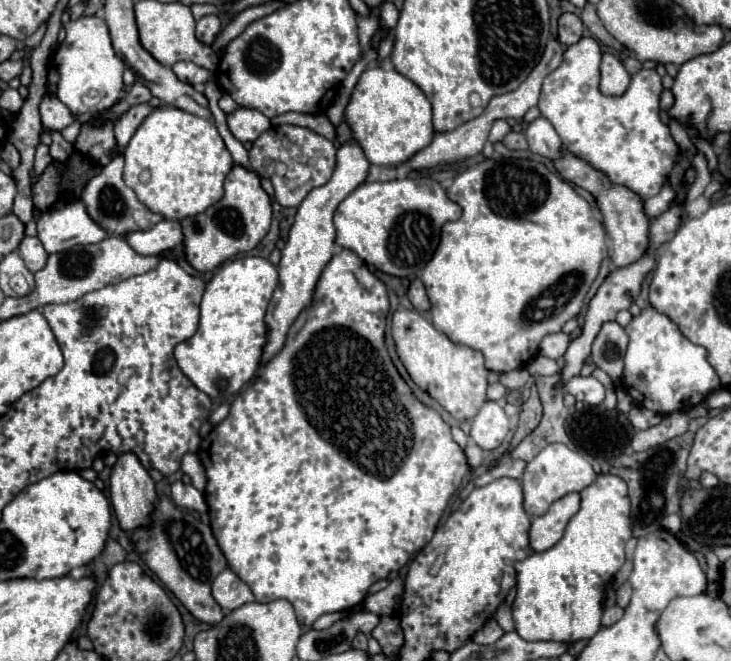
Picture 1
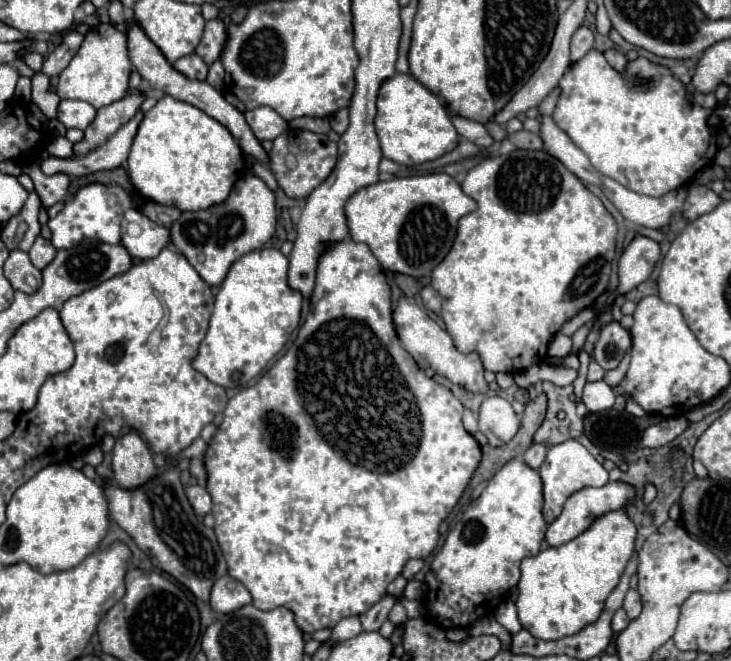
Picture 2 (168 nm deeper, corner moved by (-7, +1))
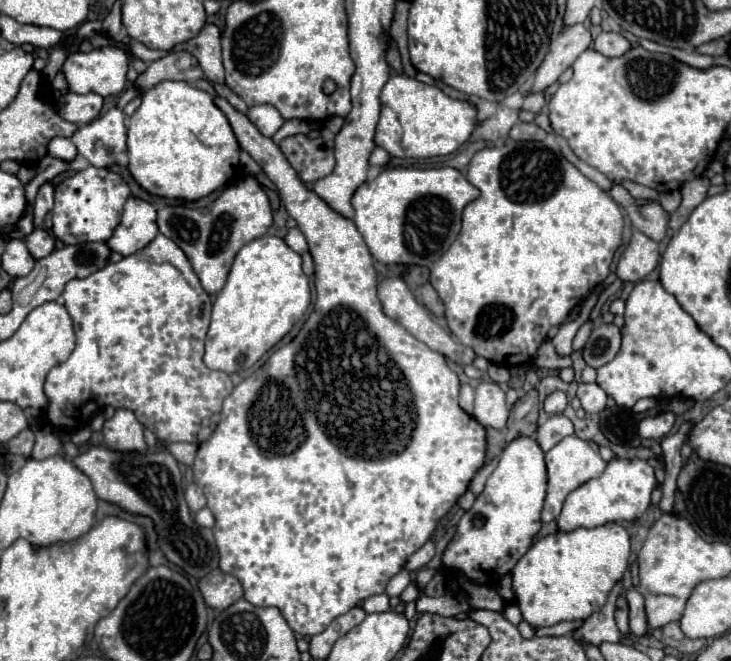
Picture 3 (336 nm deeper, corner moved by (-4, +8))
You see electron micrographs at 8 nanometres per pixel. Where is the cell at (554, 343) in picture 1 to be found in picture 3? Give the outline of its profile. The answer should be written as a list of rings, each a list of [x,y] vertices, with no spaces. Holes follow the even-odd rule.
[[[586,303],[584,309],[586,309],[586,311],[582,311],[574,321],[562,323],[560,329],[558,329],[558,333],[550,339],[552,345],[554,345],[554,349],[556,349],[556,353],[558,353],[560,357],[566,357],[566,355],[572,353],[572,339],[574,339],[576,331],[580,329],[580,325],[588,319],[588,313],[590,313],[590,309],[592,309],[592,303]]]

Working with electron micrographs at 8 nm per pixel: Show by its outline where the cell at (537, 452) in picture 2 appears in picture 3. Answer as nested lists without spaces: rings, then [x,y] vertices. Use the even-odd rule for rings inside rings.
[[[552,415],[544,425],[536,431],[536,441],[544,451],[550,451],[556,443],[560,443],[564,437],[574,433],[574,425],[566,415]]]

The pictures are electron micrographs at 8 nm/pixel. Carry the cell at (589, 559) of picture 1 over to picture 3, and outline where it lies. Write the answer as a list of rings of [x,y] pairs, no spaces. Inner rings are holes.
[[[606,523],[594,529],[578,527],[570,533],[558,531],[554,535],[538,539],[512,569],[512,589],[524,621],[528,621],[532,627],[550,627],[560,621],[588,619],[592,613],[604,607],[608,593],[622,579],[624,571],[628,569],[628,555],[630,555],[630,535],[618,523]]]

